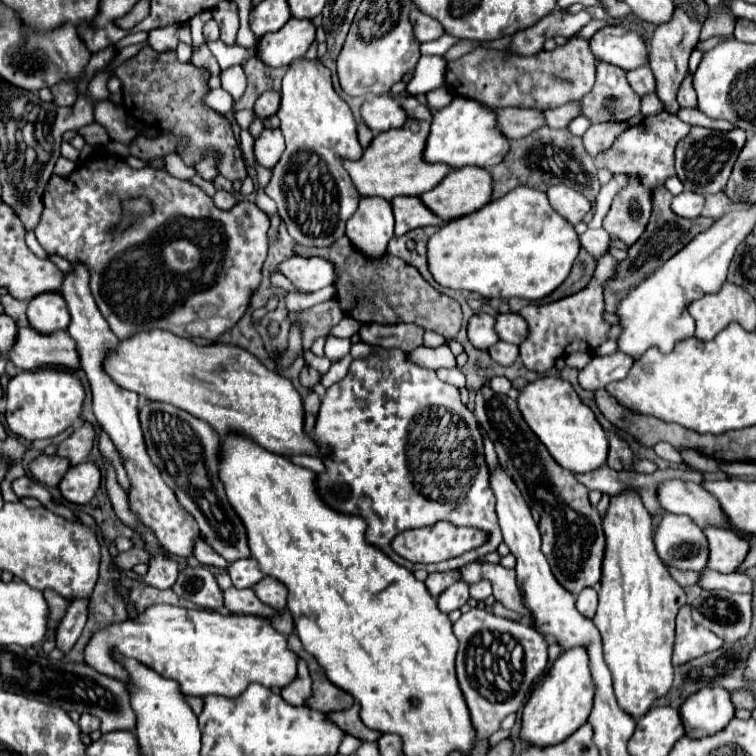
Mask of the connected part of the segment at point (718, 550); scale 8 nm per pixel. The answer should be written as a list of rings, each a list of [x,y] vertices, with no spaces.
[[[704,529],[704,535],[708,539],[706,571],[718,571],[718,573],[736,571],[736,567],[744,561],[750,545],[742,543],[742,539],[738,539],[730,531]]]

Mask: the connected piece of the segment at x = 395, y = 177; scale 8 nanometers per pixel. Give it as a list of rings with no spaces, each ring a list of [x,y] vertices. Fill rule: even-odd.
[[[408,119],[408,123],[400,129],[390,129],[390,131],[378,133],[372,139],[372,143],[364,149],[360,159],[356,159],[356,161],[344,159],[342,165],[348,171],[356,191],[362,197],[382,197],[388,201],[398,195],[418,197],[418,195],[430,191],[434,185],[438,185],[450,171],[450,167],[430,165],[422,159],[426,137],[428,137],[428,121]]]

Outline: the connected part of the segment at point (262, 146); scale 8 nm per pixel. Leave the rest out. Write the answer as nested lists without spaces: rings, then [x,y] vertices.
[[[264,129],[254,143],[256,161],[268,169],[272,169],[278,163],[282,151],[284,151],[284,139],[280,129]]]

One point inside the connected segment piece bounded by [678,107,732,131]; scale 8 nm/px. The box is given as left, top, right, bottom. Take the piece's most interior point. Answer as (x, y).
(694, 116)

